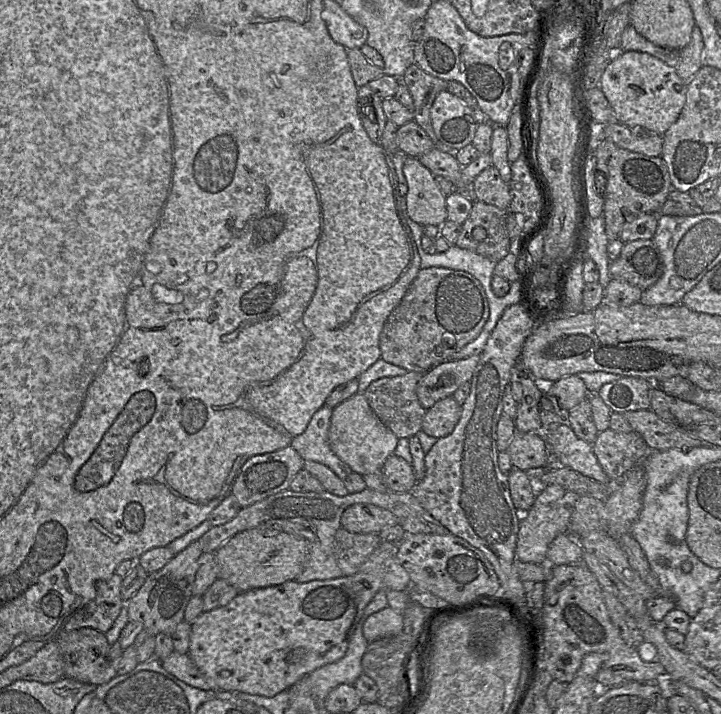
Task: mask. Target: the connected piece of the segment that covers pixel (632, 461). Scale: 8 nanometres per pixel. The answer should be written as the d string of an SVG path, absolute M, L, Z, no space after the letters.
M610 428L598 433L592 450L603 471L613 481L641 464L652 452L638 433L622 433Z

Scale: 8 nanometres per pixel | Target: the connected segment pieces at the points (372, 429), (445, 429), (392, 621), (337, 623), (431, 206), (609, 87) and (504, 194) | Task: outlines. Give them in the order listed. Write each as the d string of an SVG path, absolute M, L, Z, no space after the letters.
M356 393L333 408L328 432L332 451L353 471L364 476L382 471L386 459L393 454L398 438L388 429L367 403L361 393Z
M452 396L437 401L426 410L421 431L434 438L448 436L456 426L461 415L461 406Z
M389 606L370 615L363 624L363 636L368 643L393 637L403 630L403 616Z
M380 543L379 546L368 557L368 559L362 564L359 570L351 576L342 576L340 578L328 580L314 580L305 583L298 583L295 580L292 580L276 586L240 592L227 605L211 611L204 611L192 623L190 623L191 633L187 655L191 658L204 676L214 681L214 686L218 690L243 692L250 695L258 695L263 697L273 697L284 690L288 690L291 686L293 686L303 677L312 673L314 670L324 665L334 663L345 655L348 648L349 639L357 624L360 622L365 607L372 600L374 595L380 589L383 589L385 561L389 557L396 555L398 546L399 545L392 545L390 543Z
M417 157L406 159L403 173L408 191L405 195L409 218L422 225L441 226L447 220L446 196L435 181L435 175Z
M627 51L614 55L599 82L613 112L614 120L630 128L642 128L663 136L670 126L678 119L686 102L688 83L682 80L675 69L658 58L645 52Z
M490 165L473 180L469 195L478 201L508 210L511 202L509 184L504 182L499 171Z

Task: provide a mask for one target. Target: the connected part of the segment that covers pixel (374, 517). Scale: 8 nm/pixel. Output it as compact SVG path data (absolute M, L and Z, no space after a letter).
M373 504L352 505L345 509L341 516L341 527L358 534L380 533L384 528L397 524L398 519L393 513Z

